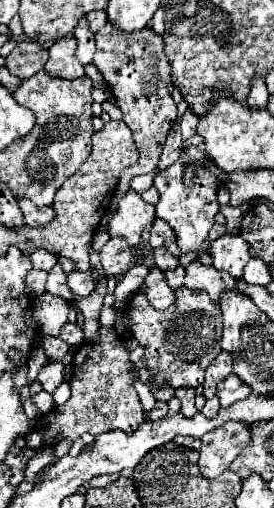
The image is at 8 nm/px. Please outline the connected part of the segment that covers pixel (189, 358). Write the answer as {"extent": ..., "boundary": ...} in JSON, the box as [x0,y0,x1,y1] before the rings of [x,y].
{"extent":[127,286,221,388],"boundary":[[[187,286],[175,290],[176,301],[167,310],[155,310],[143,298],[141,294],[135,294],[127,306],[127,316],[133,322],[133,338],[145,348],[145,360],[149,364],[149,372],[153,376],[153,384],[171,384],[173,388],[181,386],[191,386],[197,388],[203,384],[205,378],[205,368],[215,360],[215,356],[221,352],[221,314],[219,306],[199,290],[189,290]]]}

